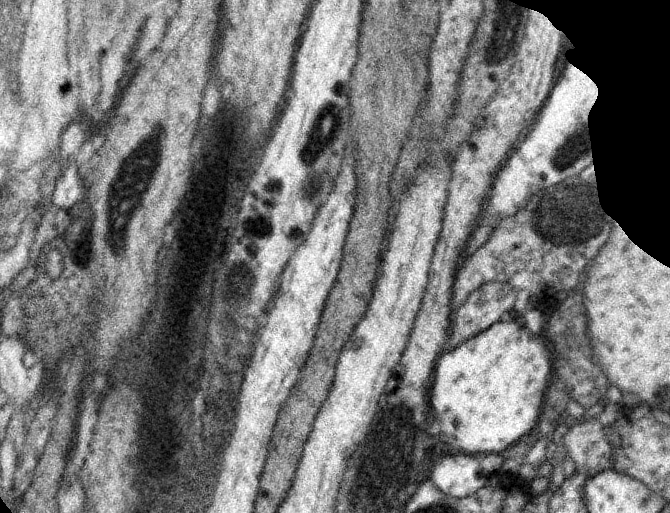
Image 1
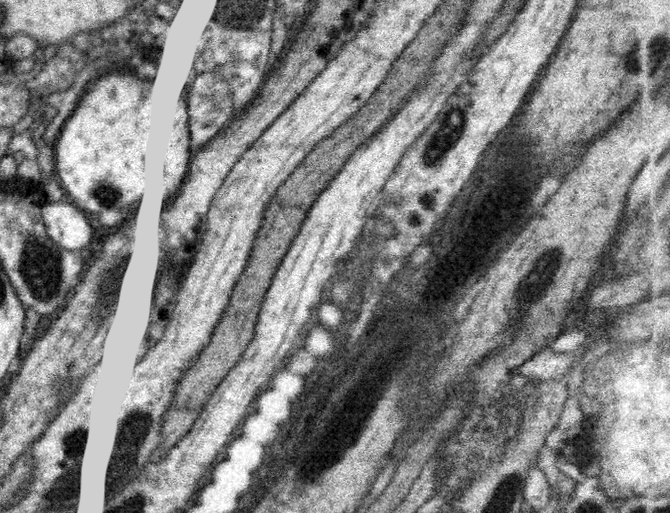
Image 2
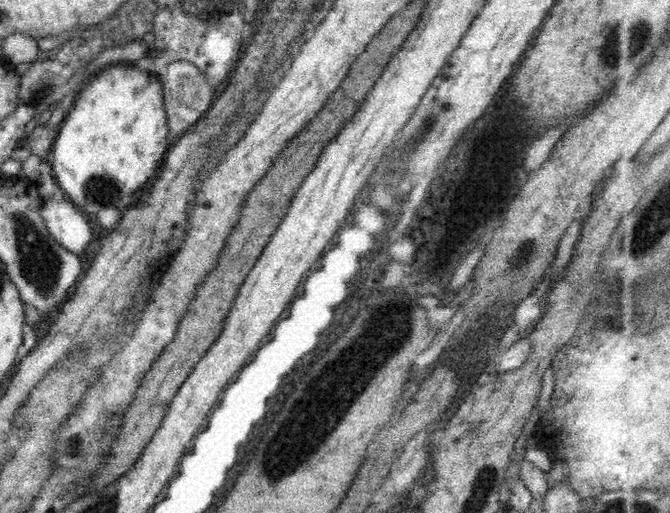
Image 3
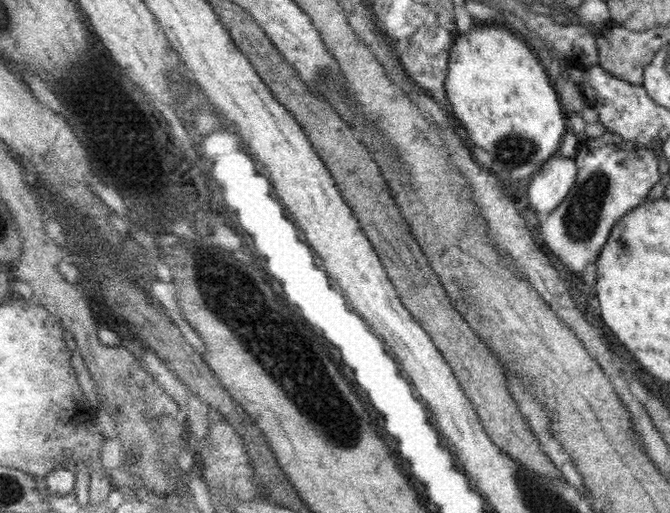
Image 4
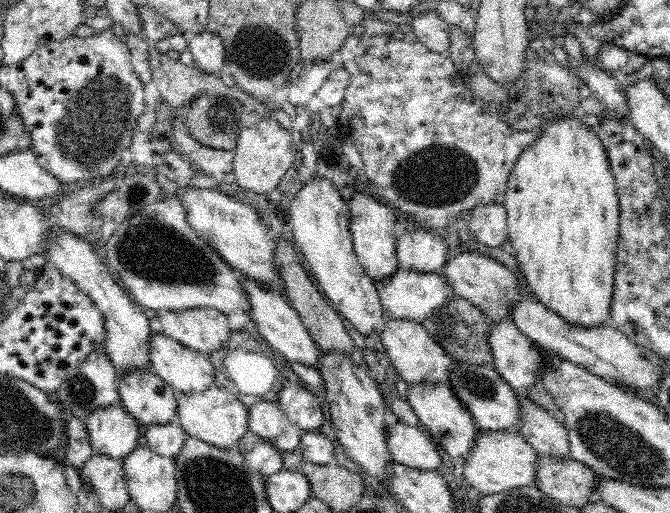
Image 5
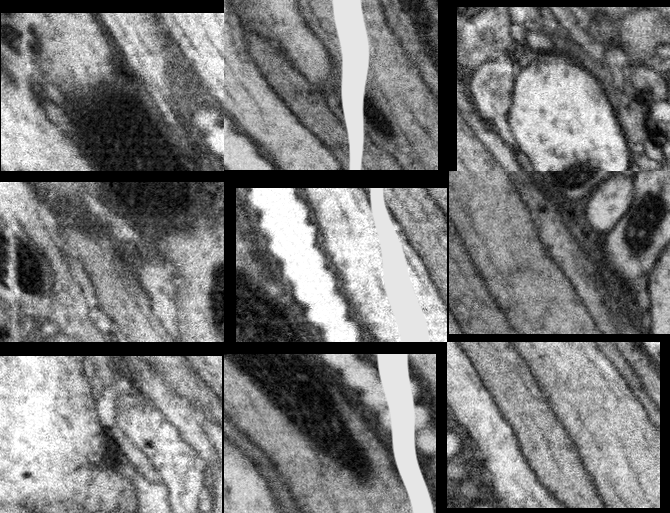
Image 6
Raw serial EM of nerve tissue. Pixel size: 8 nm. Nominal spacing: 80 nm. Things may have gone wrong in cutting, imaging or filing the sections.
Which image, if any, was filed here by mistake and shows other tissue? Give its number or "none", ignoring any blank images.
5

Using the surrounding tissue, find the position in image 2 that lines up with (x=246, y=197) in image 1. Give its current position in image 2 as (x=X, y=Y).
(x=436, y=233)

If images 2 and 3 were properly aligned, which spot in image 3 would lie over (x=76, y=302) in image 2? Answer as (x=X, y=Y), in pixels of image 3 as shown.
(x=78, y=307)

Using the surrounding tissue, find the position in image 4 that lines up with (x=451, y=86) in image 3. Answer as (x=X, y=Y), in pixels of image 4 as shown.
(x=160, y=59)

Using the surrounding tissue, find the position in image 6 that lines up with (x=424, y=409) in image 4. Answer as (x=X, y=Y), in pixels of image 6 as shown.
(x=461, y=436)

